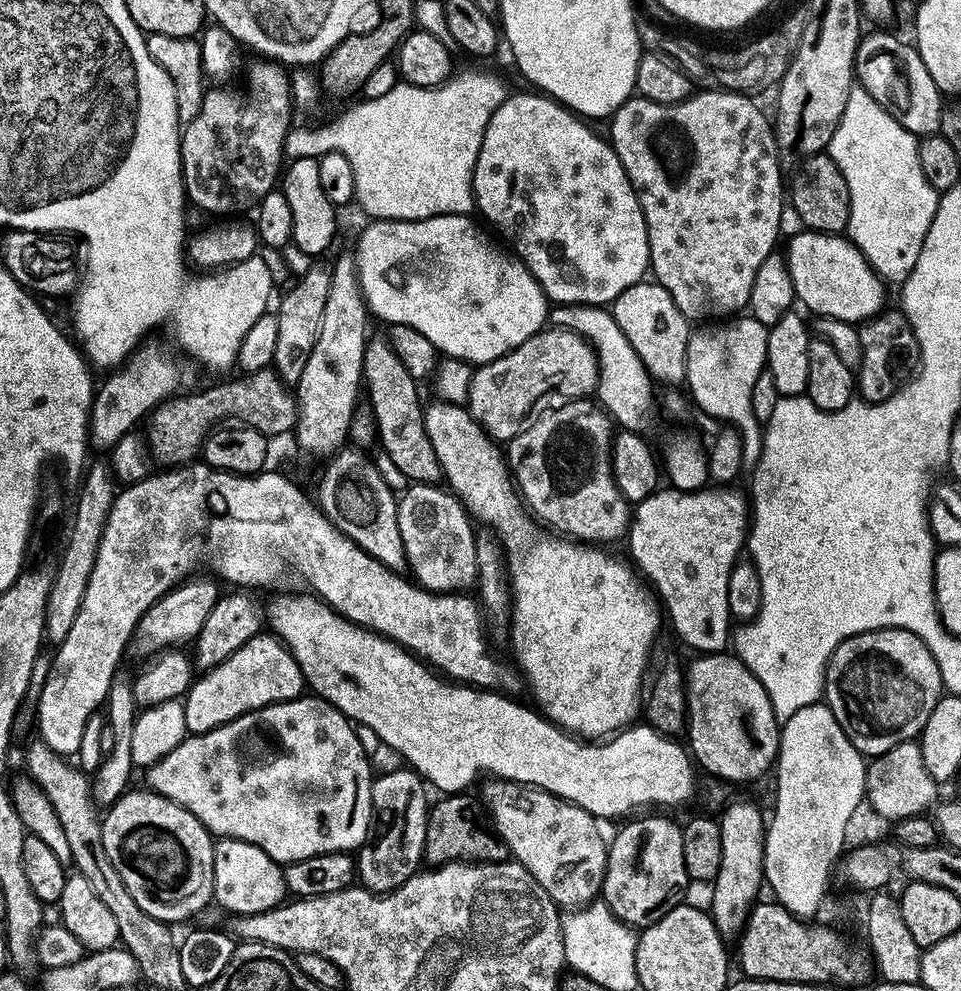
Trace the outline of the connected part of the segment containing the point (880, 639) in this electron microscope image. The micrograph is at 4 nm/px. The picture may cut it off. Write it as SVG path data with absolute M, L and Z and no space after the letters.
M897 628L867 632L842 642L828 663L827 706L834 718L838 718L846 738L850 738L852 745L866 758L880 757L899 744L915 741L944 695L944 679L932 651L914 634Z

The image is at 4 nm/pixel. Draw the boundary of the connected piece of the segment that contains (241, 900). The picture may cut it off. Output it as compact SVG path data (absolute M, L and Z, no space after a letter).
M220 840L216 844L214 858L214 897L215 903L221 904L233 917L253 916L269 912L285 903L289 895L284 881L284 868L276 863L266 850L250 846L250 842L237 840Z

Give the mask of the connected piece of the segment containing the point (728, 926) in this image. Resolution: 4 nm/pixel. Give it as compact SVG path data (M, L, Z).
M733 801L724 810L720 818L720 829L722 830L722 869L719 870L719 876L713 881L712 890L712 908L710 915L715 922L715 926L721 937L725 941L737 939L744 931L748 918L751 916L752 909L759 901L759 894L764 890L765 878L765 838L767 836L766 816L763 816L761 810L750 802Z

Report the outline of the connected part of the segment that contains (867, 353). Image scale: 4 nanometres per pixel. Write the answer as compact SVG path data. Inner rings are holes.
M885 310L860 328L862 362L858 369L858 392L869 404L881 404L894 398L920 367L918 338L903 311Z

